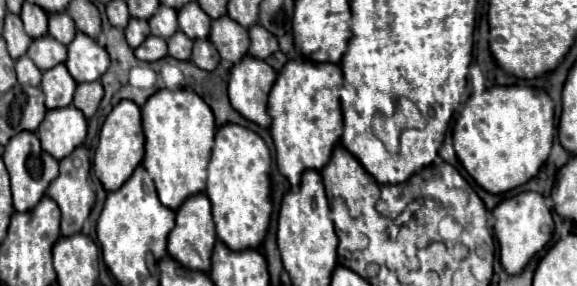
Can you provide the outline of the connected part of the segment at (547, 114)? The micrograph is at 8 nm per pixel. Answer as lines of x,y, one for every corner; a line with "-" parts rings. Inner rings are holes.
494,86
482,94
472,94
454,124
454,150
466,172
490,194
504,194
534,178
546,162
557,130
554,104
546,90
532,86

